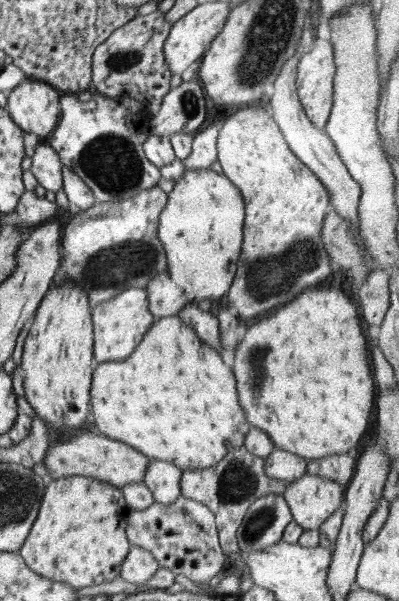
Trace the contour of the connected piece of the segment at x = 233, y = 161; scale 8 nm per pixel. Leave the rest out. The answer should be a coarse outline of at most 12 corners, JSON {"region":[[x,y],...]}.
{"region":[[270,105],[218,132],[246,206],[227,300],[251,319],[335,267],[331,196]]}

